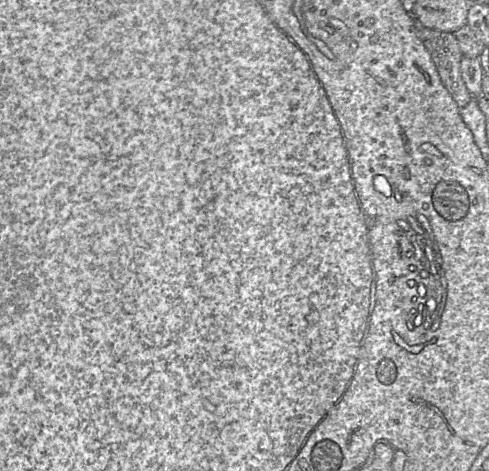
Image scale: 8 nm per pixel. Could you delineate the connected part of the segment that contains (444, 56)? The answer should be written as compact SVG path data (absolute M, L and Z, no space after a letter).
M418 25L418 35L431 55L442 84L459 108L466 106L473 98L468 91L460 64L463 52L451 32L444 32Z

